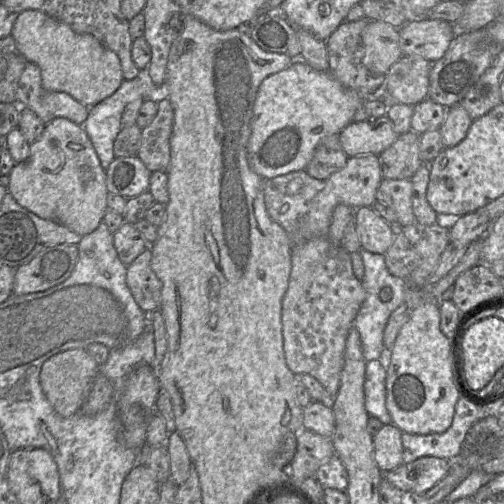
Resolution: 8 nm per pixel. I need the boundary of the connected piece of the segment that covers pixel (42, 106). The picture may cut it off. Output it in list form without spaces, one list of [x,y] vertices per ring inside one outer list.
[[[28,62],[18,84],[17,104],[34,111],[47,124],[63,117],[82,125],[89,108],[66,92],[47,91],[42,86],[40,67]]]

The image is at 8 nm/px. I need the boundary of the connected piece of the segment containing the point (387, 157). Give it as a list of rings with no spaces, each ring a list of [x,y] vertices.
[[[409,130],[380,155],[383,179],[410,179],[424,164],[420,158],[420,135]]]

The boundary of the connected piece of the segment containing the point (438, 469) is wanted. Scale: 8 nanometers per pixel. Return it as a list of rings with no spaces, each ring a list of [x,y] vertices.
[[[426,456],[416,459],[408,465],[409,478],[414,482],[407,496],[418,497],[433,488],[451,469],[451,461]]]

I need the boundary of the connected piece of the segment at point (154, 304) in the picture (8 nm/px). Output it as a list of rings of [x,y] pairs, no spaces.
[[[145,248],[127,266],[126,282],[135,302],[145,313],[160,308],[161,282],[151,268],[150,248]]]

